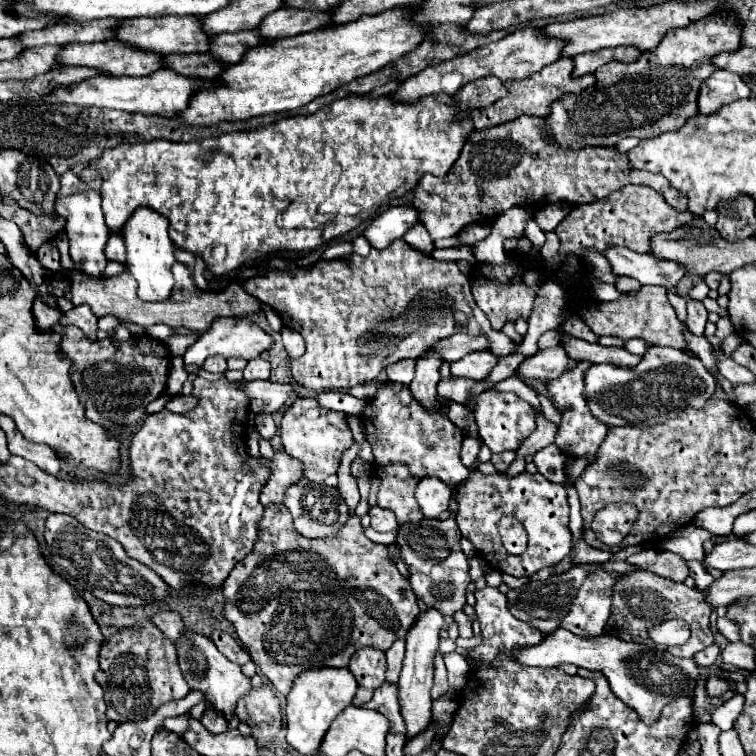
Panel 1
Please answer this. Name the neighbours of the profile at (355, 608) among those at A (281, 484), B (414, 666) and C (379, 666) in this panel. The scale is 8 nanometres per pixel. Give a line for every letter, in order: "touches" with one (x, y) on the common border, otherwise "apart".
A: touches (272, 503)
B: touches (412, 627)
C: touches (362, 647)

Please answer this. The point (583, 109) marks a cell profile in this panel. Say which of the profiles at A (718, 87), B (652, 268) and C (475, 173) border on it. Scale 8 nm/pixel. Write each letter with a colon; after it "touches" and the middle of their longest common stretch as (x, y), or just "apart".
A: touches (699, 90)
B: apart
C: touches (570, 147)

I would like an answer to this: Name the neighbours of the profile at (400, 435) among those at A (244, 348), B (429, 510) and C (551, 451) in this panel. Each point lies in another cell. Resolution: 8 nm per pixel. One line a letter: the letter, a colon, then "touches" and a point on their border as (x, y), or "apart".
A: apart
B: touches (439, 479)
C: apart

